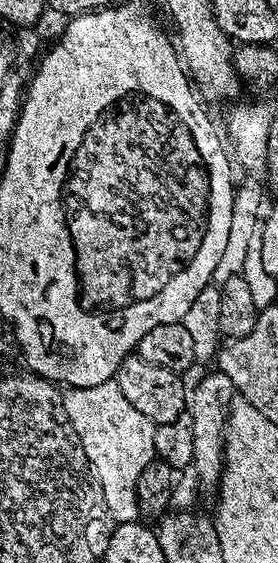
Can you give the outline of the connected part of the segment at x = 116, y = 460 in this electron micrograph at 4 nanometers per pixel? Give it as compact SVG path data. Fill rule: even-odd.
M121 385L88 395L72 394L67 404L73 413L73 421L77 421L77 429L81 429L81 437L85 437L85 445L93 457L99 476L105 481L107 500L116 520L120 524L134 524L141 477L145 477L147 470L157 463L155 423L149 421L149 417L145 417L145 413L141 413L133 401L129 401L129 393Z

